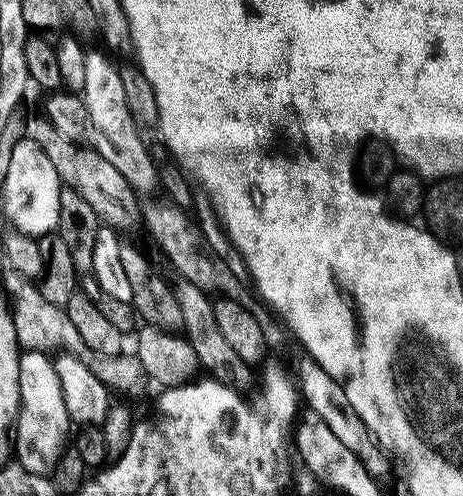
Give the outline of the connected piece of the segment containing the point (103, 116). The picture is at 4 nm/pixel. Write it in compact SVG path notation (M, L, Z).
M86 53L87 80L83 97L87 104L89 120L95 134L109 145L104 155L119 170L120 175L125 176L128 184L137 192L143 190L157 190L159 186L159 170L153 167L151 150L143 146L132 119L131 109L127 104L127 95L123 88L123 80L120 79L120 69L113 67L101 54Z

